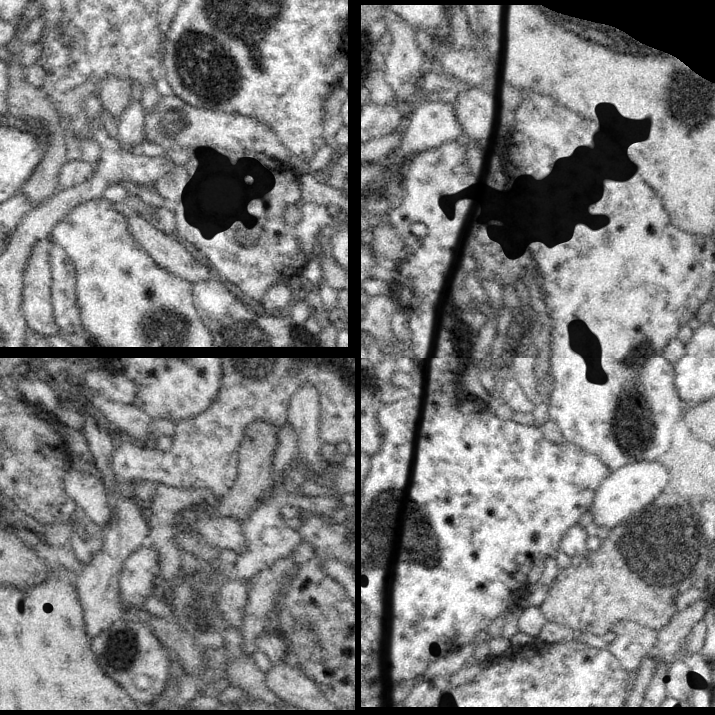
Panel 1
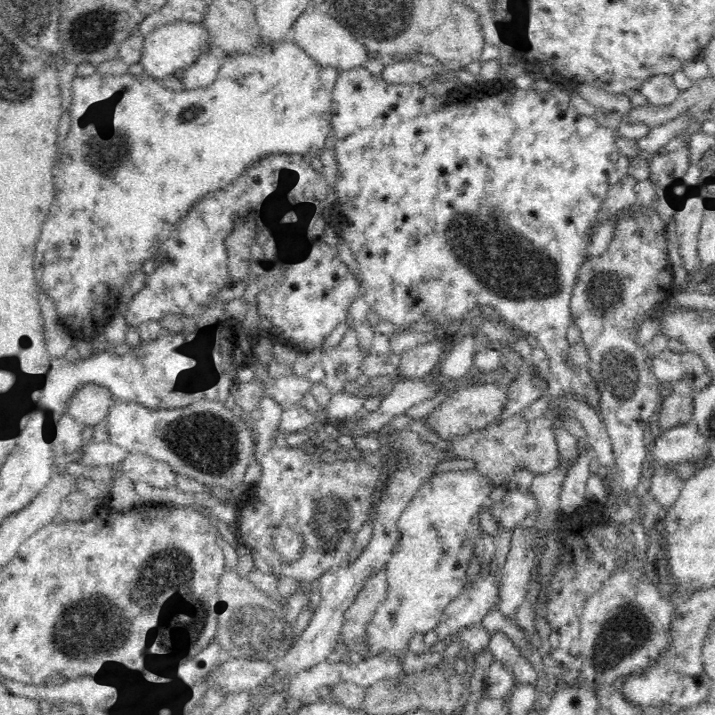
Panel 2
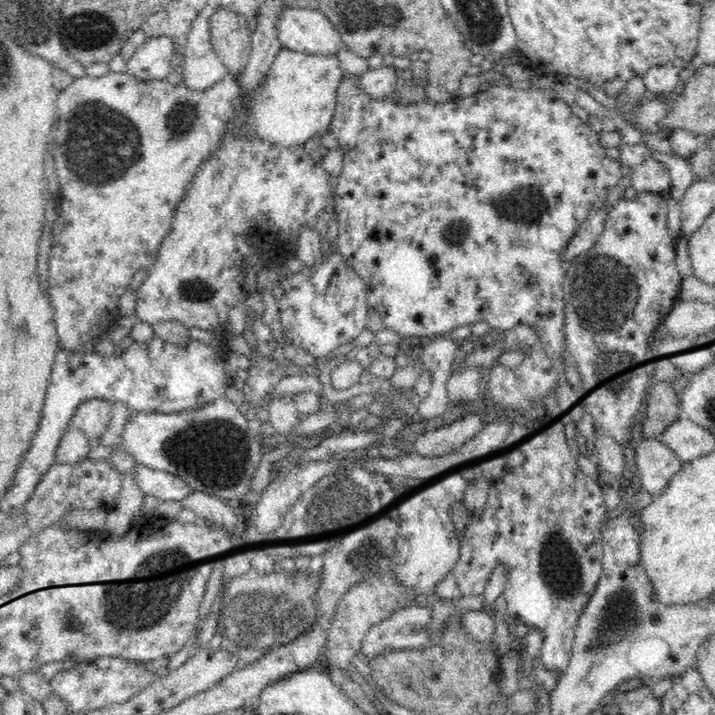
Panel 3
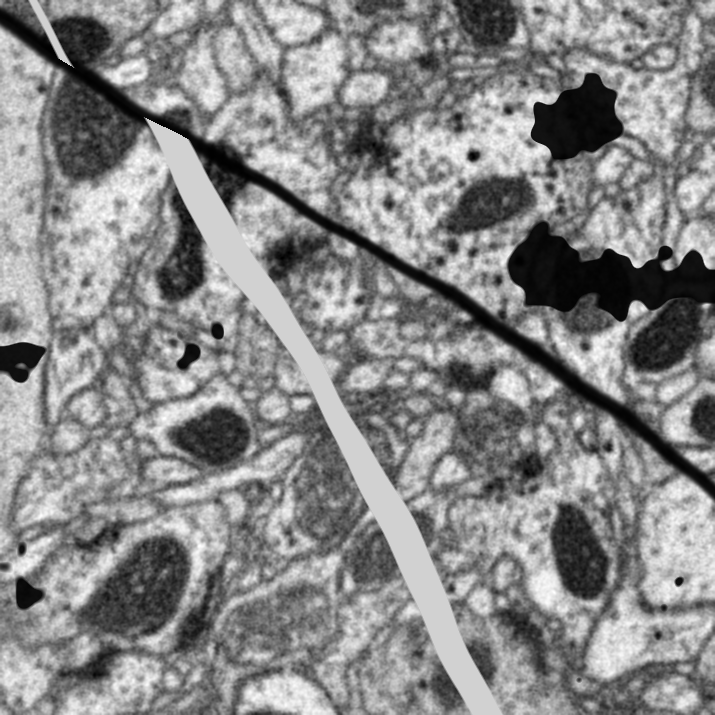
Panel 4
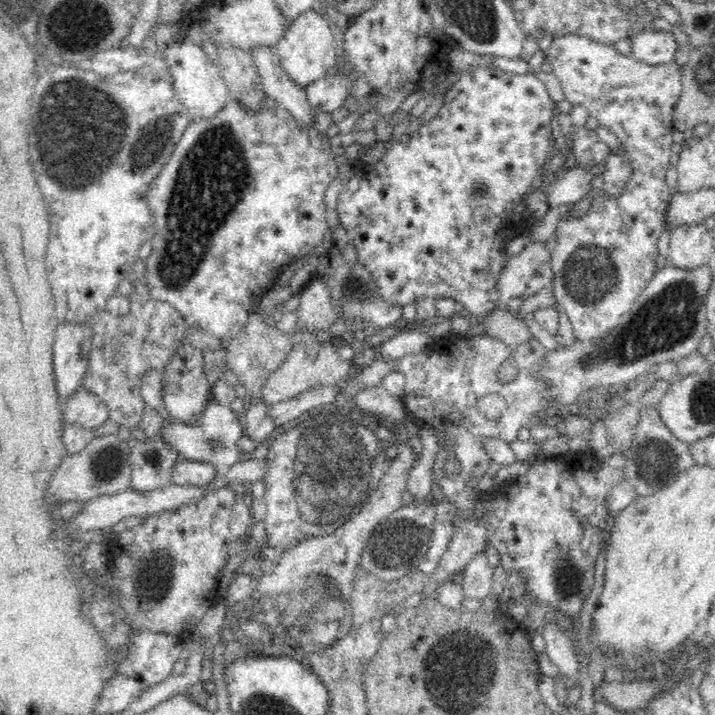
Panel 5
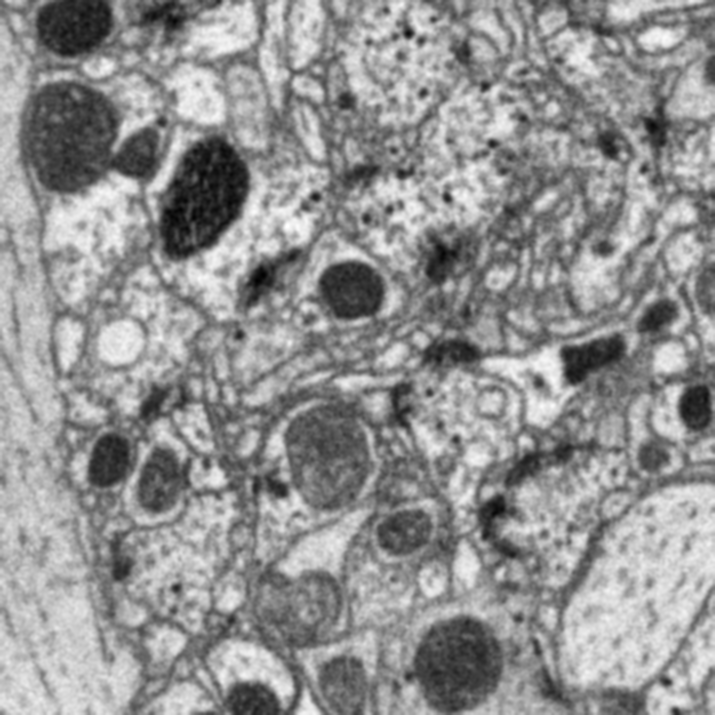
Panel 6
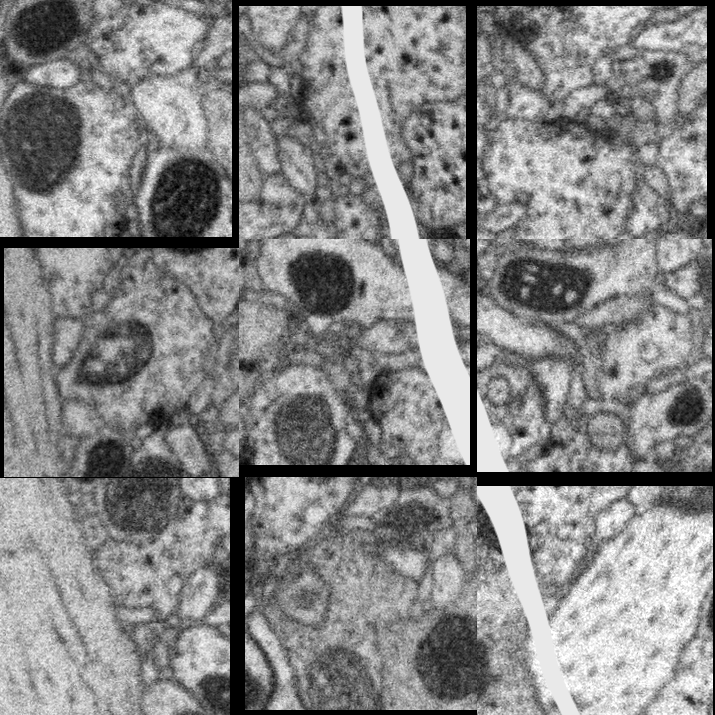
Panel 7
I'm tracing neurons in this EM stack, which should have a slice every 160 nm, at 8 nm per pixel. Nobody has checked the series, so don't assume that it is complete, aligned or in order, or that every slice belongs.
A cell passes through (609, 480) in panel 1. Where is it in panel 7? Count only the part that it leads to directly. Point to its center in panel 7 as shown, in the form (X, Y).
(160, 39)

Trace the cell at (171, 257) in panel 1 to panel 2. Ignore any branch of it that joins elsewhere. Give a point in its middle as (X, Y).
(361, 613)

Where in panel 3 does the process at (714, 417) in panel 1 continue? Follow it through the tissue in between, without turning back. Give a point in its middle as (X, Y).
(232, 36)

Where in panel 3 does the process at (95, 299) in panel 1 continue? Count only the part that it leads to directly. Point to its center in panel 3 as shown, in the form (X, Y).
(429, 545)

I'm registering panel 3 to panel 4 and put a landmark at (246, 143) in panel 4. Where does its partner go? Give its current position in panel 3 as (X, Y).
(244, 139)

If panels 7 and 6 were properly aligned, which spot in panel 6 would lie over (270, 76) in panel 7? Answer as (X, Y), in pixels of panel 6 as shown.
(296, 67)

